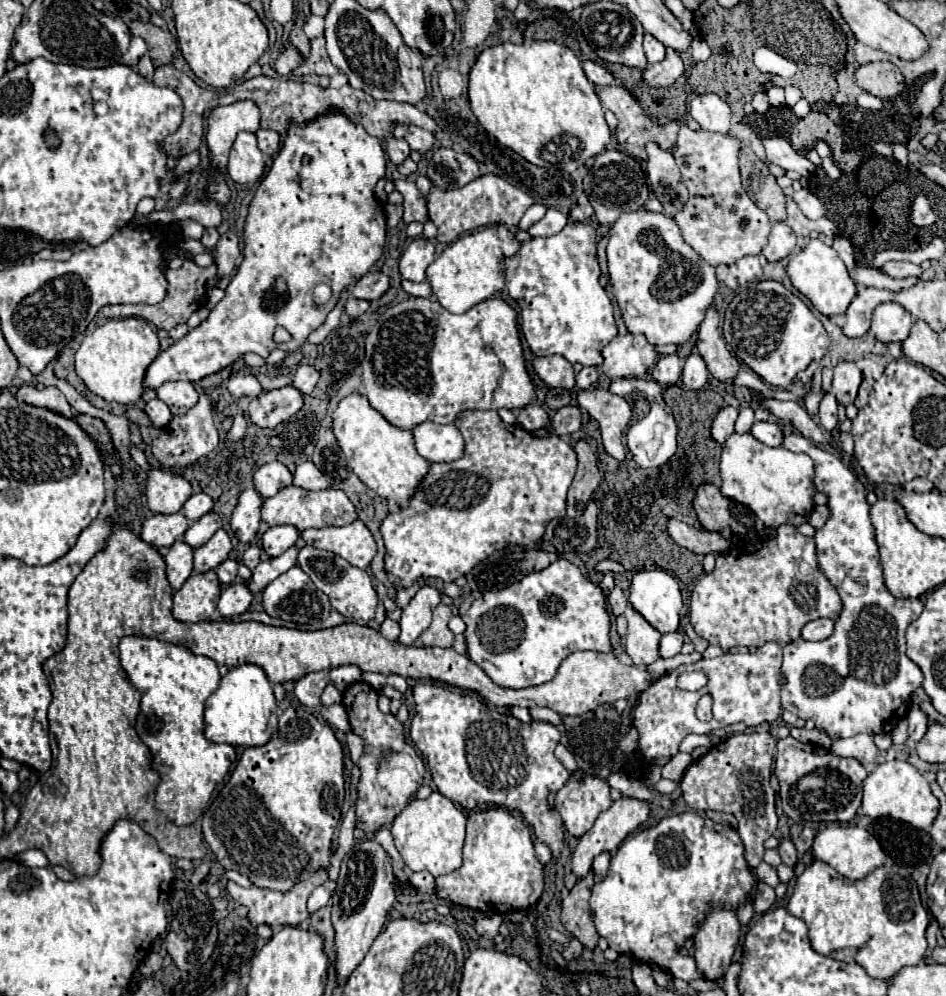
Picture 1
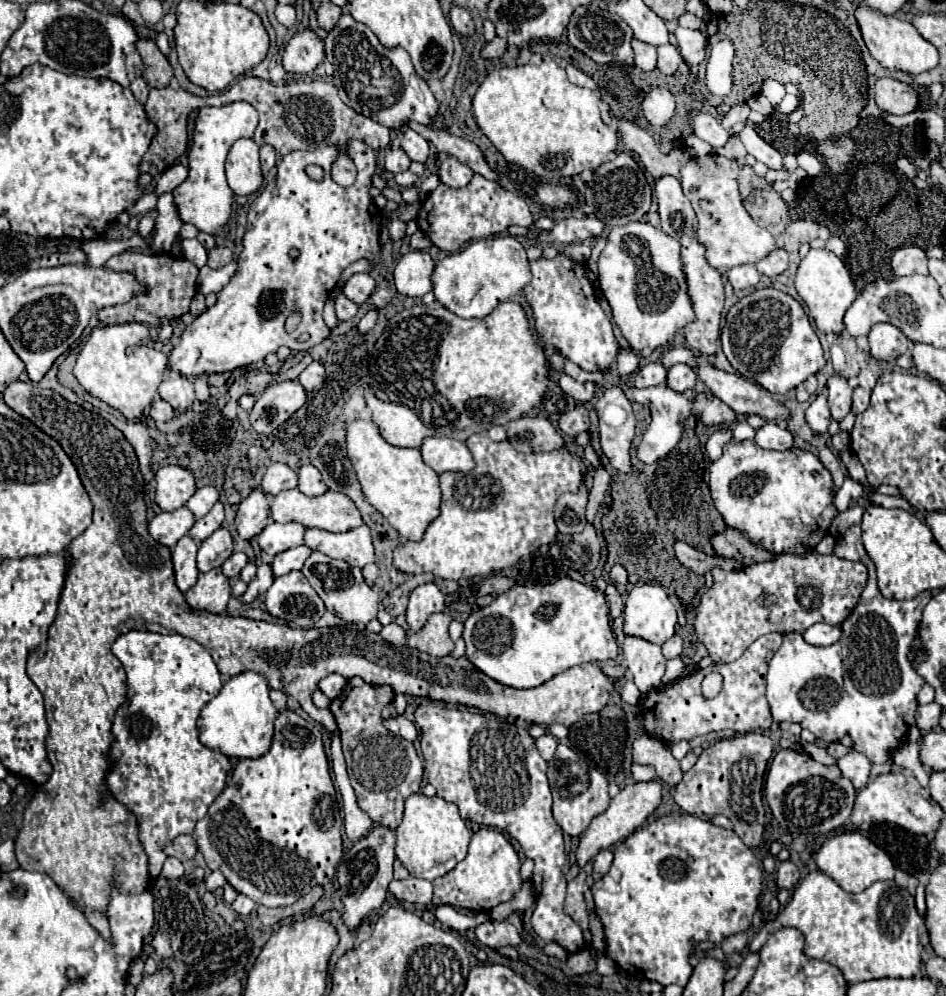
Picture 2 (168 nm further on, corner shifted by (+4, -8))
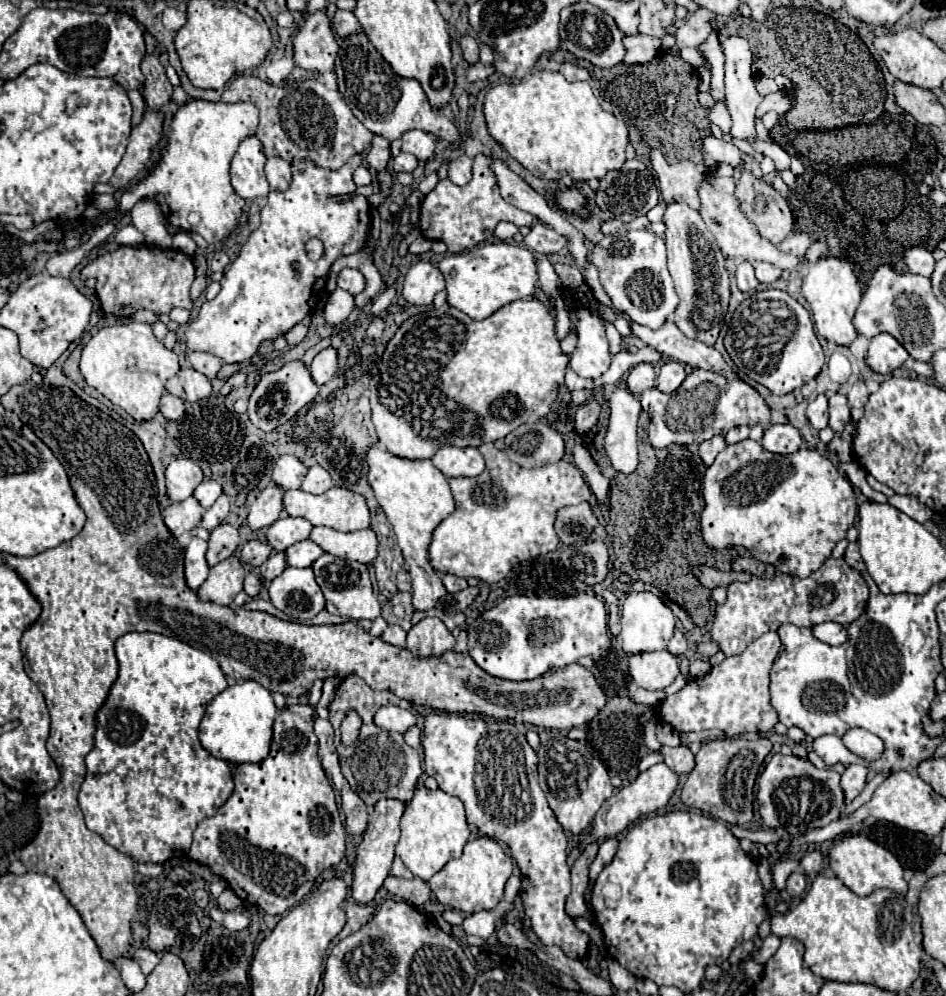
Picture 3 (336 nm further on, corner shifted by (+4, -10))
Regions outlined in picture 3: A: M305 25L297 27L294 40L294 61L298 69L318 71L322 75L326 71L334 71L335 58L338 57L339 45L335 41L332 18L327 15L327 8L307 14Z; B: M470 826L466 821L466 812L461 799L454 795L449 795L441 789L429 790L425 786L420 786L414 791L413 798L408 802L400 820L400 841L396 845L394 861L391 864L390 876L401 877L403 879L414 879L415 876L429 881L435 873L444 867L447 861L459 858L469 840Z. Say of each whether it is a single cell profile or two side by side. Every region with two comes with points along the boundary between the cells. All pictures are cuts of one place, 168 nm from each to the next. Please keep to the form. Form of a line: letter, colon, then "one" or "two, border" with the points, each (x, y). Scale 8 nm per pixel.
A: one
B: two, border (396, 856), (405, 865), (416, 875)

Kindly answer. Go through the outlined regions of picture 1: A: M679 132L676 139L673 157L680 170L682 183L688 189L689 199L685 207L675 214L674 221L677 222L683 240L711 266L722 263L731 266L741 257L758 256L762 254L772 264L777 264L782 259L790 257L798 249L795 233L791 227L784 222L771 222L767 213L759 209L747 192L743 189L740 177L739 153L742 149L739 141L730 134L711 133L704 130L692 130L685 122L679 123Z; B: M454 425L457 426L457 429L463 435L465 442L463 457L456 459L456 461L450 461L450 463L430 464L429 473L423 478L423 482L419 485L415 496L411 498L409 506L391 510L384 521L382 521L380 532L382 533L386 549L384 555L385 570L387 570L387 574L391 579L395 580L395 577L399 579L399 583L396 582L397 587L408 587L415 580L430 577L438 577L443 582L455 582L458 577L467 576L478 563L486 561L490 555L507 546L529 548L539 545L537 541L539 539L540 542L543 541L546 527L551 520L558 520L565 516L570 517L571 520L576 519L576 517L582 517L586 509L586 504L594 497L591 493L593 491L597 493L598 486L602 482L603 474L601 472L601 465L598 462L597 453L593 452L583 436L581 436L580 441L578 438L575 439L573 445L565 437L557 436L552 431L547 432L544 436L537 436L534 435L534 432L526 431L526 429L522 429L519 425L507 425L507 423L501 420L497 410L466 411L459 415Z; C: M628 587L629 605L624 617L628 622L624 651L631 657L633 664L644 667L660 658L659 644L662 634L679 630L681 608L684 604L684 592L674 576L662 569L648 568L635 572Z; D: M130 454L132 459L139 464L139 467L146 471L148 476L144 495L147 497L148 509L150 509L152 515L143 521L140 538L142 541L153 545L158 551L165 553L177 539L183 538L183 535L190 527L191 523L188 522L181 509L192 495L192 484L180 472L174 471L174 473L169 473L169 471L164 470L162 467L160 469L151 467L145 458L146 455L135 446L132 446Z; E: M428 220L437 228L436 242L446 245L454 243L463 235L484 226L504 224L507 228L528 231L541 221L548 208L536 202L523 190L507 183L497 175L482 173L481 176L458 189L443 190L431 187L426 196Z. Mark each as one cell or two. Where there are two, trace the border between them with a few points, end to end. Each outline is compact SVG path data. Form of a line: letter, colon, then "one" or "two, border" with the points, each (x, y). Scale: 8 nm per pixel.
A: two, border (773, 223), (767, 242), (760, 250), (761, 253)
B: two, border (573, 445), (577, 466), (565, 495), (566, 515)
C: two, border (629, 605), (645, 619), (661, 634)
D: two, border (180, 511), (170, 514), (160, 512), (152, 514)
E: two, border (536, 202), (522, 215), (516, 224), (517, 228)

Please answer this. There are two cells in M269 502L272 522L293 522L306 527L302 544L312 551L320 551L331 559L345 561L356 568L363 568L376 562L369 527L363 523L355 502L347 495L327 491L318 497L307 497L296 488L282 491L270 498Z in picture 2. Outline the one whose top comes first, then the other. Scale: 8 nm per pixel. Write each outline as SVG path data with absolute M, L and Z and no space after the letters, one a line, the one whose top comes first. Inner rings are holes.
M299 489L282 491L269 499L270 520L275 523L299 523L306 529L322 529L331 533L346 533L364 525L354 501L343 493L327 491L318 497L307 497Z
M365 524L346 533L306 529L302 544L312 551L320 551L331 559L345 561L356 568L376 562L370 530Z

